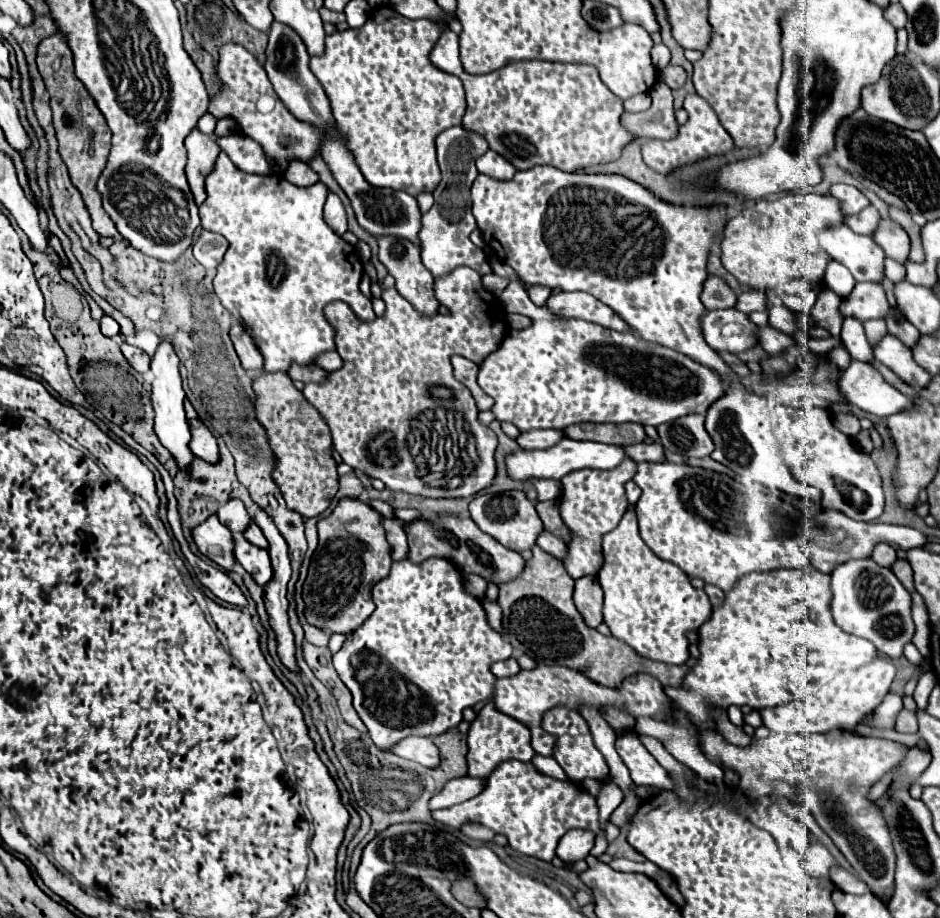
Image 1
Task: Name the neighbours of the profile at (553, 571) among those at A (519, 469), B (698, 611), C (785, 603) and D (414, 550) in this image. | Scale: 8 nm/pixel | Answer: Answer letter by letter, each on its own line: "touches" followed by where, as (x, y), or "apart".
A: apart
B: touches (644, 656)
C: touches (682, 684)
D: touches (515, 578)

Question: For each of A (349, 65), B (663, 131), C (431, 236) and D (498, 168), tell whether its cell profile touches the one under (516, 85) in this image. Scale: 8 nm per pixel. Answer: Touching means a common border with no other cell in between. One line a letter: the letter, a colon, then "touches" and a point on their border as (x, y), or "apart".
A: touches (449, 73)
B: touches (623, 127)
C: touches (477, 133)
D: touches (504, 158)

